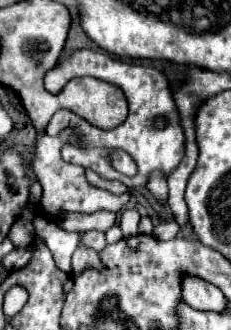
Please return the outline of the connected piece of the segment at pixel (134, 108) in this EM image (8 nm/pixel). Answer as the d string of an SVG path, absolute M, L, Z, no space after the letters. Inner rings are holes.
M77 49L71 57L59 61L55 65L55 69L47 71L45 89L51 91L51 87L57 87L57 91L59 91L59 87L63 87L73 77L85 77L85 75L97 77L97 79L103 79L107 83L113 83L113 85L121 87L125 97L127 97L127 101L129 101L129 117L119 127L115 127L111 131L105 131L90 125L83 118L67 109L60 109L49 121L45 133L55 137L55 135L59 135L61 131L65 131L69 127L79 139L79 143L65 143L61 147L63 161L81 165L85 169L93 169L103 179L119 179L129 189L147 185L147 177L151 173L155 173L155 171L161 171L165 177L169 177L169 173L179 167L179 163L183 159L183 153L185 153L185 133L183 133L183 127L179 125L179 113L177 113L175 101L171 97L171 91L173 91L171 89L171 81L161 71L155 71L153 67L145 67L145 65L113 59L113 55L109 55L105 51ZM157 115L163 115L163 117L169 119L169 125L163 131L155 131L151 127L151 121ZM117 149L127 151L137 161L139 171L137 171L135 177L127 177L127 175L123 175L123 173L113 169L111 153L117 151Z

